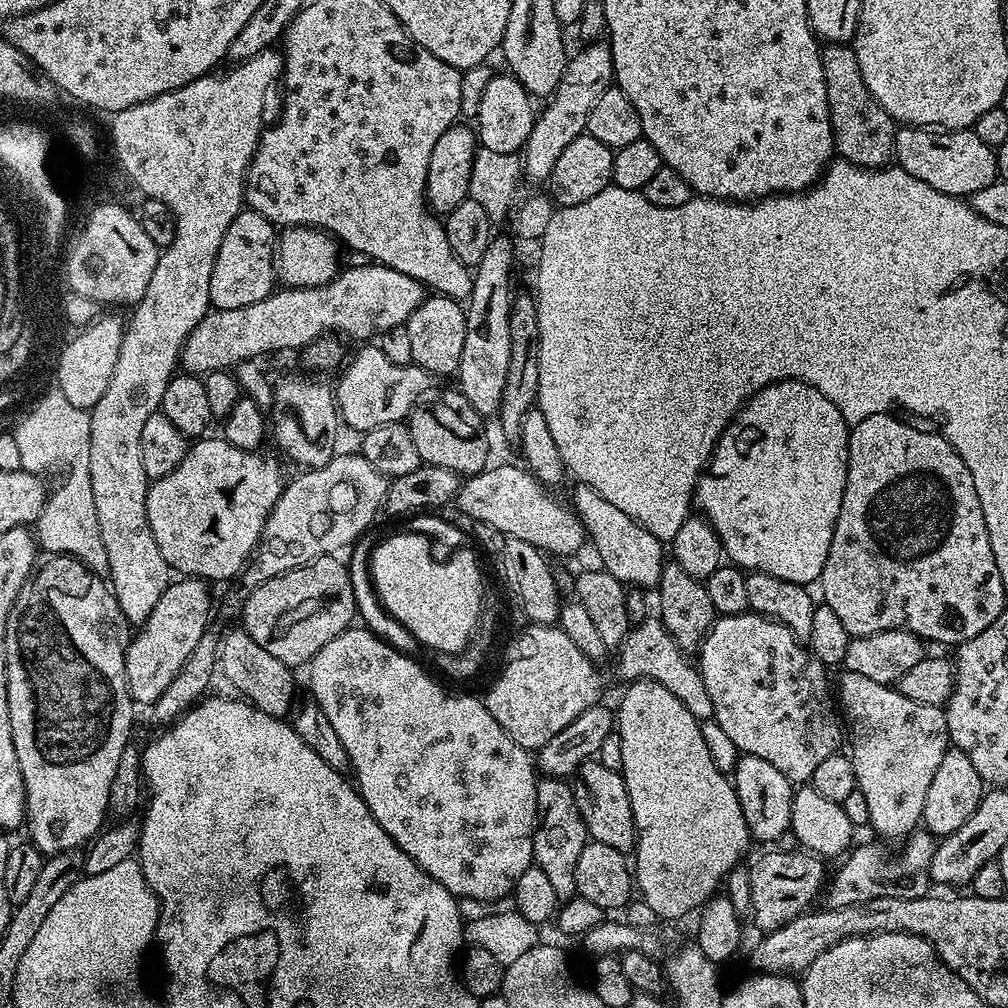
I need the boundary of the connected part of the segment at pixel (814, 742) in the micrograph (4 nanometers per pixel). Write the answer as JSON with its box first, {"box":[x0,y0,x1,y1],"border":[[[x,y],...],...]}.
{"box":[698,610,842,782],"border":[[[751,610],[737,616],[720,616],[713,623],[710,631],[708,631],[703,644],[700,645],[698,649],[699,656],[700,664],[698,663],[698,671],[702,679],[704,679],[706,690],[710,694],[710,702],[714,702],[714,722],[730,737],[730,742],[734,742],[737,753],[757,756],[765,762],[770,762],[770,766],[782,770],[782,774],[786,774],[788,780],[808,782],[811,781],[814,769],[821,762],[825,761],[826,758],[837,755],[841,751],[840,732],[842,736],[842,720],[838,715],[837,705],[834,703],[833,689],[831,687],[828,689],[828,676],[824,673],[827,672],[825,665],[821,664],[786,626],[782,626],[777,620],[769,620],[767,616]]]}

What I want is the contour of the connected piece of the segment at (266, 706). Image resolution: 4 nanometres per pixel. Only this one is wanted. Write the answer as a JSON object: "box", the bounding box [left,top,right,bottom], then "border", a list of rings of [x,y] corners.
{"box":[219,626,296,718],"border":[[[236,626],[233,632],[223,633],[219,641],[219,671],[230,683],[236,684],[241,697],[253,704],[258,710],[279,718],[287,717],[293,711],[292,699],[296,696],[296,680],[292,677],[293,669],[289,665],[278,662],[274,654],[270,654],[258,642],[246,634],[243,627]]]}

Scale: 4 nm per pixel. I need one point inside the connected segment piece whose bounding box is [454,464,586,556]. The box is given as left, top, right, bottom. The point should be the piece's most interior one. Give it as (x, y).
(511, 500)

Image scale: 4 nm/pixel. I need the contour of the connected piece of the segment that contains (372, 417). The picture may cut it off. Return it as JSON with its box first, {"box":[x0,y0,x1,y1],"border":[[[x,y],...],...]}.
{"box":[334,346,434,432],"border":[[[379,346],[364,348],[356,357],[349,359],[339,373],[340,381],[334,384],[334,399],[339,415],[352,428],[368,432],[379,424],[399,424],[407,421],[413,408],[425,399],[432,388],[434,377],[417,364],[394,366]]]}

